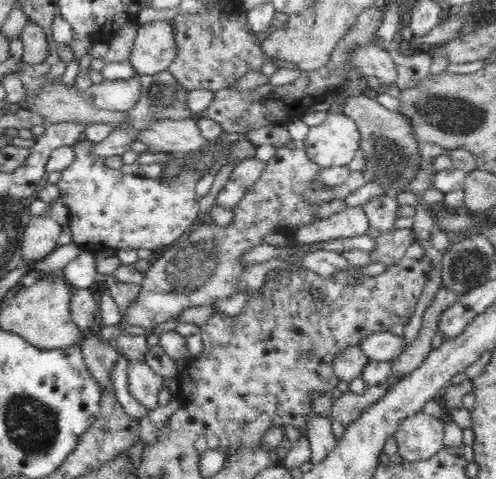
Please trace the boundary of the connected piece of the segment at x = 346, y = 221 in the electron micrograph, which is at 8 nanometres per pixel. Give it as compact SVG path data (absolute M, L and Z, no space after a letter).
M363 206L347 207L330 218L320 219L298 230L294 236L297 245L328 242L328 240L366 235L370 226Z

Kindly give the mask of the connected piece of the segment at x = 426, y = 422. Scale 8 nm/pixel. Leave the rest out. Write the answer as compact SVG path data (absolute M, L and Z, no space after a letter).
M423 410L401 422L395 435L398 454L404 461L428 460L444 446L445 422Z

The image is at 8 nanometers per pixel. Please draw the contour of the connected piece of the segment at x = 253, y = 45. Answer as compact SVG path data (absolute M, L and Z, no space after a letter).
M230 1L222 8L201 14L179 14L173 20L177 55L169 71L186 90L208 88L214 92L230 87L248 72L261 71L264 64L274 63L264 53L263 42L276 29L286 27L289 14L276 13L270 28L255 35L246 20L247 10L241 2Z

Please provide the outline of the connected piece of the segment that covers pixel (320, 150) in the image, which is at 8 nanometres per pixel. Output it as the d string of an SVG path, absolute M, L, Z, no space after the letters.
M338 112L327 113L322 124L311 126L304 141L304 150L311 162L323 170L348 167L360 152L358 125Z

